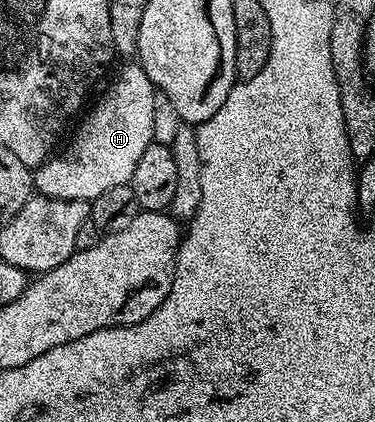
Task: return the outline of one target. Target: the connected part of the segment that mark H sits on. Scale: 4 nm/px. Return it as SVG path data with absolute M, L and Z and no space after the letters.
M130 61L127 67L118 71L114 84L102 95L102 100L85 112L86 120L78 127L74 140L63 146L53 157L46 160L34 171L34 190L37 194L46 195L49 199L84 199L100 197L104 189L116 189L116 185L127 185L132 173L136 173L136 165L144 154L144 149L154 142L152 133L152 109L156 88L154 82L144 73L141 63Z

